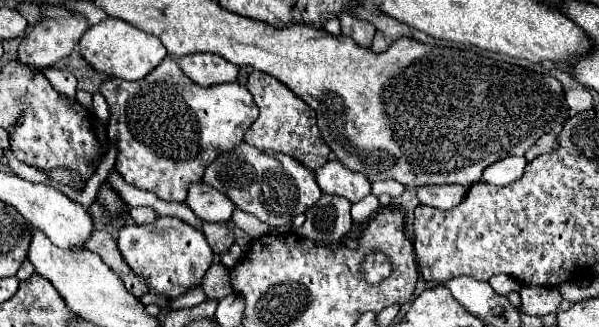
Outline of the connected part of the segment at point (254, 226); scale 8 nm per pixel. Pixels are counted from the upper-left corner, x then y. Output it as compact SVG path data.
M235 209L235 213L233 213L233 223L235 223L239 229L243 229L249 237L253 237L253 239L269 233L269 227L267 227L267 225L261 225L261 221L257 221L257 219L255 219L253 215L249 215L249 213L243 213L241 209Z

